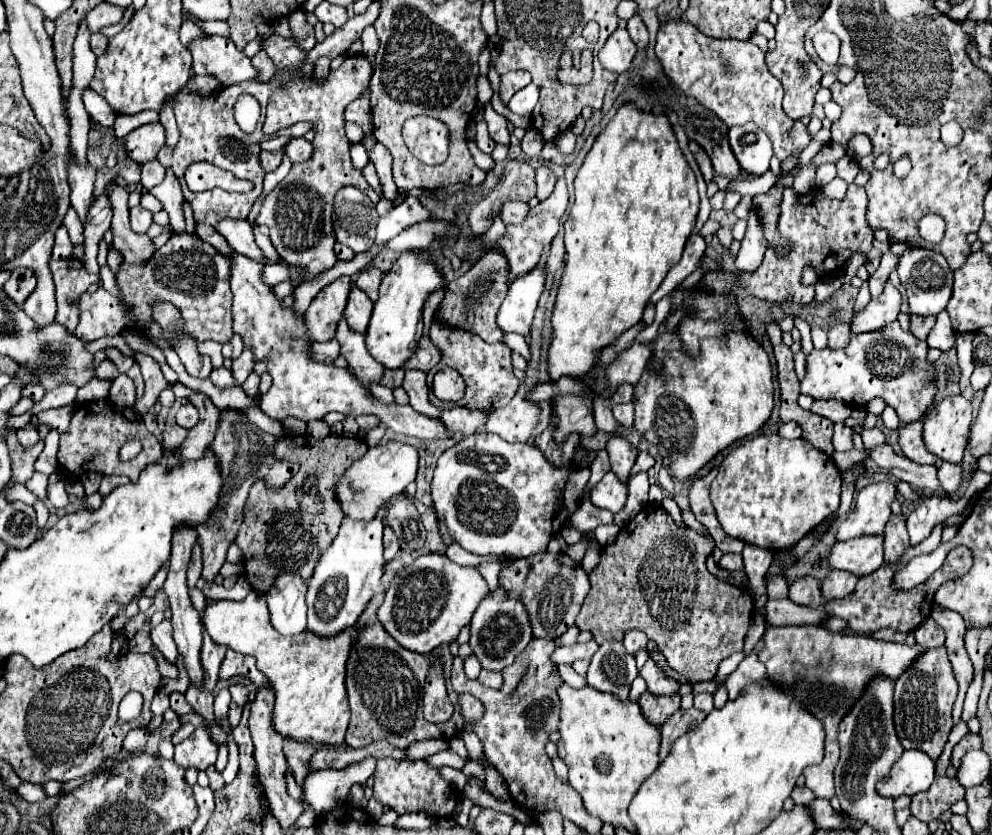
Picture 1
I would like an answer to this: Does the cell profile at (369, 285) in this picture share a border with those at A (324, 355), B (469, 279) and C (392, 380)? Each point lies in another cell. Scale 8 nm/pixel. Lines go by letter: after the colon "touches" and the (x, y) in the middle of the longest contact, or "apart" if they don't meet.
A: apart
B: apart
C: apart

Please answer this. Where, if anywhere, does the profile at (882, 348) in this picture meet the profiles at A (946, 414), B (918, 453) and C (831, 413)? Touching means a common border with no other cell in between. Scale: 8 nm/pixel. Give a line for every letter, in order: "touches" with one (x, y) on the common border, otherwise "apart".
A: touches (926, 410)
B: touches (914, 421)
C: touches (835, 399)

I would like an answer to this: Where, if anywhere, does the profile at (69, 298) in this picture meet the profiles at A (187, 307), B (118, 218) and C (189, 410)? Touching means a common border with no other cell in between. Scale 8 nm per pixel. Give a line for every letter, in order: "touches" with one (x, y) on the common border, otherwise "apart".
A: touches (80, 311)
B: apart
C: apart

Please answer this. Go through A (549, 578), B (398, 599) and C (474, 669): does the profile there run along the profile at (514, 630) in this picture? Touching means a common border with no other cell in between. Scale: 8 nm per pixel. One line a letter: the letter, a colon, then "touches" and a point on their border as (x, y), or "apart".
A: touches (524, 606)
B: touches (477, 607)
C: touches (477, 659)

